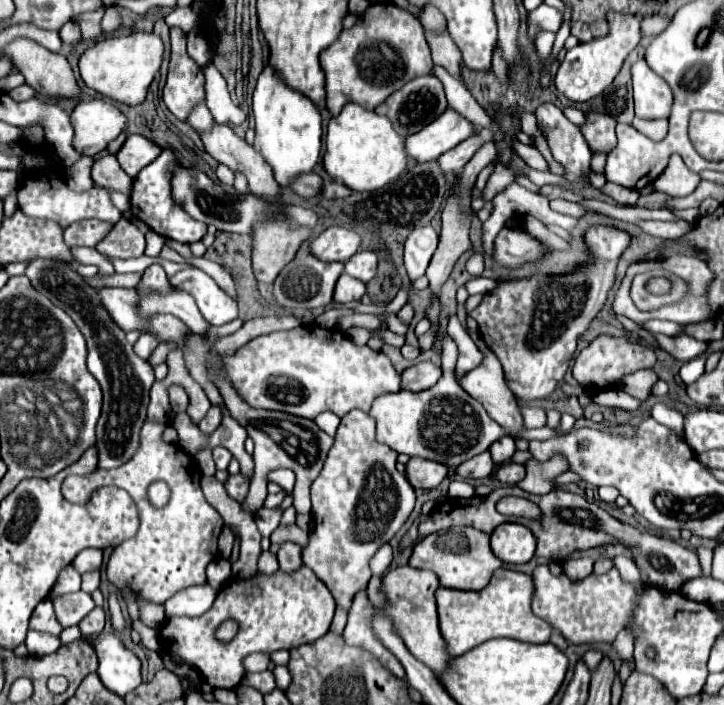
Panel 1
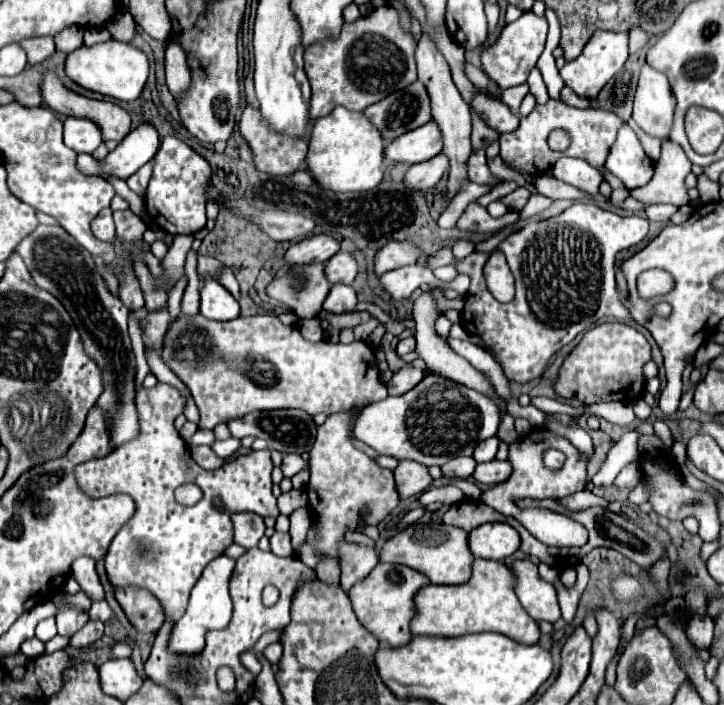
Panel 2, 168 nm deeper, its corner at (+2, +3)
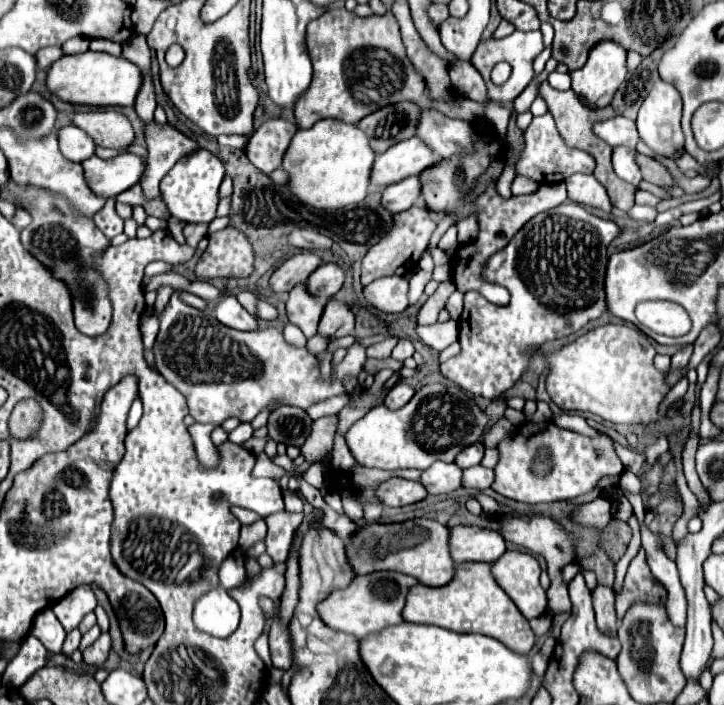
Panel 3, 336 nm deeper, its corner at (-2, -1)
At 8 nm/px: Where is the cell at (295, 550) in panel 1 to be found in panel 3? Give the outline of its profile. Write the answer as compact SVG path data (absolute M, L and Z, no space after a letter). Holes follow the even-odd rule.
M287 510L269 514L265 518L267 522L267 536L265 536L265 548L267 554L273 558L275 564L281 564L289 556L289 546L293 542L293 534L299 528L303 520L303 514L293 514Z

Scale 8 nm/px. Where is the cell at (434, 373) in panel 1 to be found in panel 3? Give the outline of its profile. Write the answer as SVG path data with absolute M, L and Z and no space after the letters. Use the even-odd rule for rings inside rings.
M399 382L399 384L395 384L395 386L387 392L383 404L385 404L389 410L399 410L399 408L403 408L403 406L411 400L413 394L415 394L415 390L413 390L411 386Z

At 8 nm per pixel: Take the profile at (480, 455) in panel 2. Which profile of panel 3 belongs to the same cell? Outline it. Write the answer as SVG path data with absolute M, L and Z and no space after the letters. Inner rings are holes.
M475 442L475 444L469 444L467 448L463 448L459 452L459 456L455 456L455 464L463 470L463 468L471 468L471 466L477 466L483 458L483 444L481 442Z

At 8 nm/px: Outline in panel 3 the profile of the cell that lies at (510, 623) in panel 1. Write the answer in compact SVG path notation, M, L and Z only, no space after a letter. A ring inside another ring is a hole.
M463 562L455 566L455 576L451 582L439 588L417 584L409 590L403 608L403 618L415 624L443 626L453 632L477 632L487 634L501 644L507 644L517 654L527 654L535 644L535 634L529 620L519 612L513 600L491 576L491 566L485 562Z

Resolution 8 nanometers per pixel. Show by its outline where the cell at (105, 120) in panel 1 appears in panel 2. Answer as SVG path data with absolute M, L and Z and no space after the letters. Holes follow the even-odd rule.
M67 116L67 120L63 122L63 142L73 148L75 152L95 152L97 146L103 142L101 136L101 128L89 120L89 118L75 118L75 116Z

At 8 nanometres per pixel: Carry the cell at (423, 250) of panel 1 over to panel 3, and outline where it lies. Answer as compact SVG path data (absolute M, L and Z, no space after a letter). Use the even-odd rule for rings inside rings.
M385 276L367 284L363 296L373 308L385 314L401 314L407 308L407 288L409 282L403 276Z

